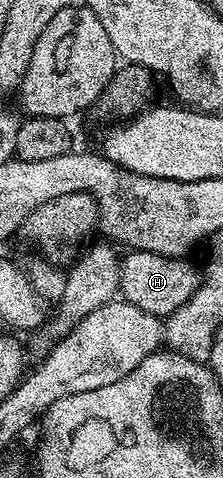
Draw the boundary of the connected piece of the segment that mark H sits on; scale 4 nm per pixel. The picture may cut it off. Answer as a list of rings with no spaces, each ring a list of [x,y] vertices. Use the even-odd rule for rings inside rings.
[[[128,251],[122,257],[119,270],[119,290],[122,299],[133,306],[145,310],[149,314],[166,318],[175,313],[199,289],[201,272],[194,268],[187,258],[177,256],[162,256],[148,252]]]

